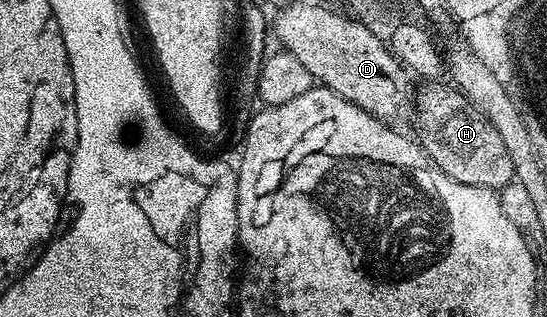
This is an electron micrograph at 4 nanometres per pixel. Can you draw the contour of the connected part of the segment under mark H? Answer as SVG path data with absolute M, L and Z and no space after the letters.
M429 83L425 86L426 89L420 88L415 95L414 114L419 131L417 137L437 169L456 182L466 183L468 186L485 186L494 191L499 191L511 183L515 177L514 163L509 163L508 147L491 121L455 87L443 91L443 83Z

